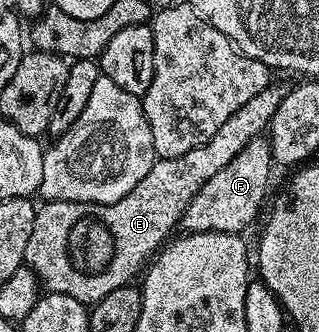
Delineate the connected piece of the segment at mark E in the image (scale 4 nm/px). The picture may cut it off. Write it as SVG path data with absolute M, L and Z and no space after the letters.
M276 86L259 90L251 102L231 114L231 118L215 130L215 138L195 146L195 150L187 150L187 154L154 160L139 186L123 194L119 202L80 204L51 200L42 203L35 214L35 226L31 226L25 264L36 272L38 281L48 291L67 294L86 306L96 304L111 294L111 290L119 290L130 283L134 279L132 276L146 267L150 257L170 237L169 231L178 225L191 198L195 198L195 194L207 186L207 181L219 174L219 170L223 170L223 166L227 166L247 142L268 129L282 95L282 89Z

